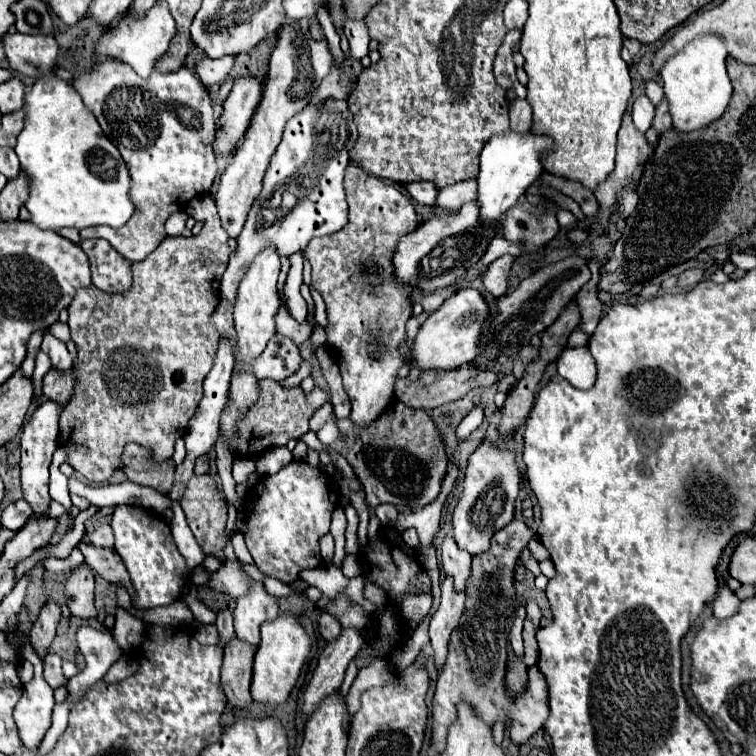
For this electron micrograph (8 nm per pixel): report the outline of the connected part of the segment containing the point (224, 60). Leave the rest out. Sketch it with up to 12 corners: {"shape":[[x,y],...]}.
{"shape":[[231,55],[201,59],[197,73],[205,87],[225,81],[233,65]]}

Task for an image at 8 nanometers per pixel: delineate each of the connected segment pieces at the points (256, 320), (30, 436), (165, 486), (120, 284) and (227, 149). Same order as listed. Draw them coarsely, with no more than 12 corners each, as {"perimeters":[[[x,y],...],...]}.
{"perimeters":[[[267,245],[237,285],[239,361],[261,355],[279,309],[277,249]],[[45,401],[21,433],[21,491],[47,517],[61,407]],[[125,445],[127,481],[169,493],[173,459],[153,461],[147,447]],[[85,239],[93,285],[131,287],[131,261],[105,239]],[[235,79],[213,141],[219,157],[243,139],[263,79]]]}

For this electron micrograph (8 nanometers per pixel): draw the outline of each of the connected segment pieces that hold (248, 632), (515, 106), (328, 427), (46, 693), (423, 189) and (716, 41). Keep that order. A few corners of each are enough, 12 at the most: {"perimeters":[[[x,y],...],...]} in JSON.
{"perimeters":[[[261,581],[235,599],[235,633],[259,645],[259,625],[279,615]],[[515,99],[509,109],[511,125],[525,133],[533,123],[527,99]],[[337,417],[327,419],[327,423],[317,431],[319,441],[333,445],[343,439]],[[30,643],[21,657],[35,665],[15,707],[21,743],[37,747],[51,727],[53,689]],[[409,183],[407,191],[421,205],[433,205],[439,187]],[[699,35],[663,65],[677,131],[731,101],[725,39]]]}

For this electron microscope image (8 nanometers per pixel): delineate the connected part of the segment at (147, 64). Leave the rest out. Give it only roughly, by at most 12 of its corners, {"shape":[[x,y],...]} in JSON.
{"shape":[[157,1],[143,19],[123,17],[97,45],[97,59],[121,59],[141,77],[175,31]]}

